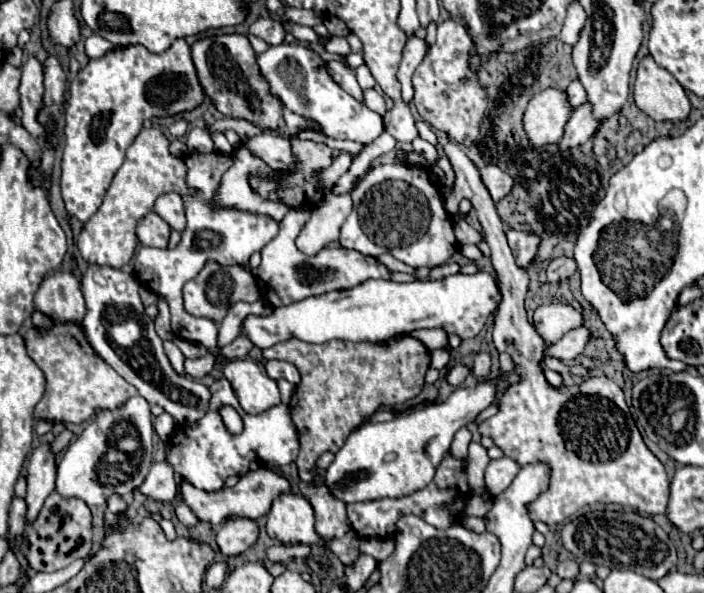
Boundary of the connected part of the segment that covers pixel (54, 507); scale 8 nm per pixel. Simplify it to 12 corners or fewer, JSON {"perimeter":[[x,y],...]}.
{"perimeter":[[47,496],[25,524],[25,558],[55,572],[91,552],[83,500]]}

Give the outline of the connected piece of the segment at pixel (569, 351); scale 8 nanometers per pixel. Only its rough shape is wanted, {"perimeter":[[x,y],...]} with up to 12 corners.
{"perimeter":[[587,326],[567,332],[547,354],[573,360],[595,336]]}

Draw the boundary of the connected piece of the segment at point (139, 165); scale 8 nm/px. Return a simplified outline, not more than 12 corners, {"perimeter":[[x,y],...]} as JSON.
{"perimeter":[[157,128],[127,148],[79,234],[89,264],[123,268],[157,196],[189,188]]}

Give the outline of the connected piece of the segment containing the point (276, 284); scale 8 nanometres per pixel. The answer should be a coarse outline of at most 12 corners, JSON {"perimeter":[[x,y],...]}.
{"perimeter":[[309,208],[291,210],[251,270],[281,304],[353,288],[389,270],[355,250],[299,252]]}

